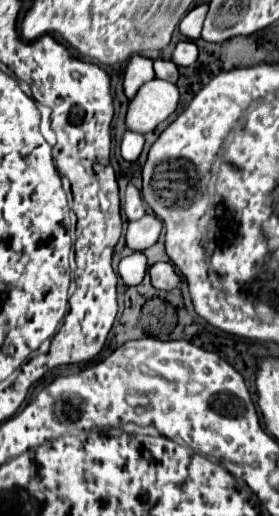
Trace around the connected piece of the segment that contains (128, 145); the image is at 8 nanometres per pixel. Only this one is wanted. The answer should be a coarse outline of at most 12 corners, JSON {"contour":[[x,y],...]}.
{"contour":[[125,132],[121,138],[121,156],[135,162],[143,150],[141,134]]}

